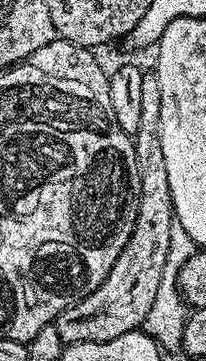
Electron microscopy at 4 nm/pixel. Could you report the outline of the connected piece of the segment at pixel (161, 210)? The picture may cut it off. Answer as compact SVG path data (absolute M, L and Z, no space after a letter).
M148 70L142 78L140 129L138 134L132 137L140 183L138 218L134 222L130 242L126 242L118 262L114 262L102 286L98 286L98 290L84 296L76 304L71 304L54 321L58 338L62 338L65 345L110 342L118 338L118 334L137 331L147 321L150 306L154 306L154 298L158 298L158 286L162 282L162 274L168 261L170 234L174 227L170 182L166 178L166 158L162 155L162 138L159 130L161 114L162 90L158 90L155 71Z

